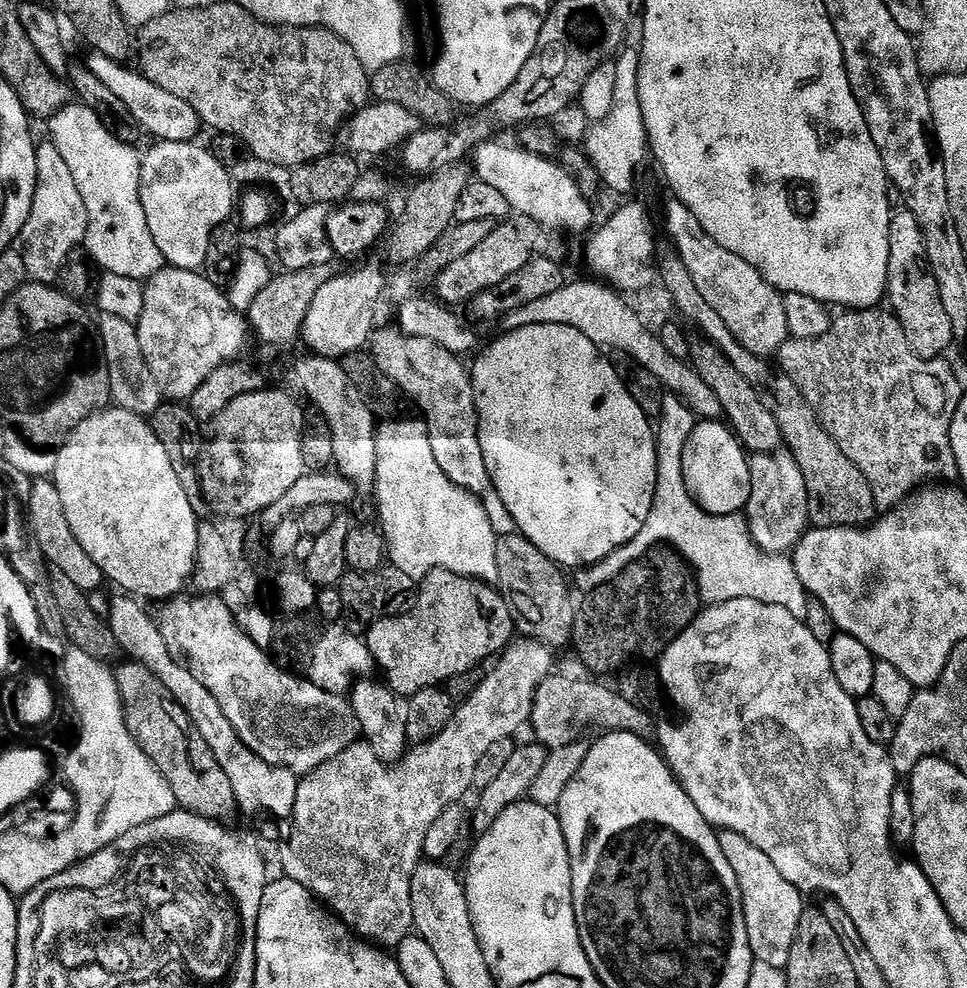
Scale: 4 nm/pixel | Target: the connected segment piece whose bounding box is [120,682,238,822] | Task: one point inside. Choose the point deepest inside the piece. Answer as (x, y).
(163, 731)

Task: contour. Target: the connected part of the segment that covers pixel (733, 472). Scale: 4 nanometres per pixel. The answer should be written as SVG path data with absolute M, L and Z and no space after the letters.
M718 422L697 423L690 434L690 442L686 442L682 470L678 476L703 512L710 516L734 516L743 513L748 506L752 489L750 460L747 455L744 457L740 449L741 441L734 435L732 428L721 426Z

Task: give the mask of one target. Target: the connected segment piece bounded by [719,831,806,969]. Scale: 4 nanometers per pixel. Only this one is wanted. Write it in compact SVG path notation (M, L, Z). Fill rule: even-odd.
M721 831L719 838L722 854L726 854L726 862L730 862L730 866L738 878L738 886L742 890L742 906L746 918L746 930L750 934L753 961L766 966L787 969L790 962L790 950L794 950L794 938L798 934L798 922L802 922L802 914L806 907L805 893L795 888L790 882L786 882L786 878L782 878L782 873L775 868L774 862L770 862L770 858L766 858L766 854L762 854L762 850L758 850L758 846L746 842L746 838L742 838L742 834Z

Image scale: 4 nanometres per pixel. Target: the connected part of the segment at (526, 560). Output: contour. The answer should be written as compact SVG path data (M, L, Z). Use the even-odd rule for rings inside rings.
M511 530L496 542L498 562L498 588L502 593L514 621L514 628L521 637L529 640L567 645L572 639L577 605L568 597L565 573L538 546L534 546L519 531Z

